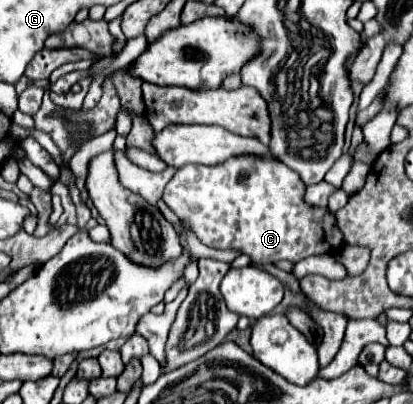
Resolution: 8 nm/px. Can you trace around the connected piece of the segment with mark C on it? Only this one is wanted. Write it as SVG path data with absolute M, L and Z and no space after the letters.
M239 155L221 165L185 165L179 167L167 183L163 201L173 209L179 219L193 225L197 239L215 249L239 249L255 263L275 263L281 259L301 261L309 255L333 253L343 243L341 231L335 229L335 215L329 209L313 209L303 201L305 185L299 175L285 163L273 157Z

